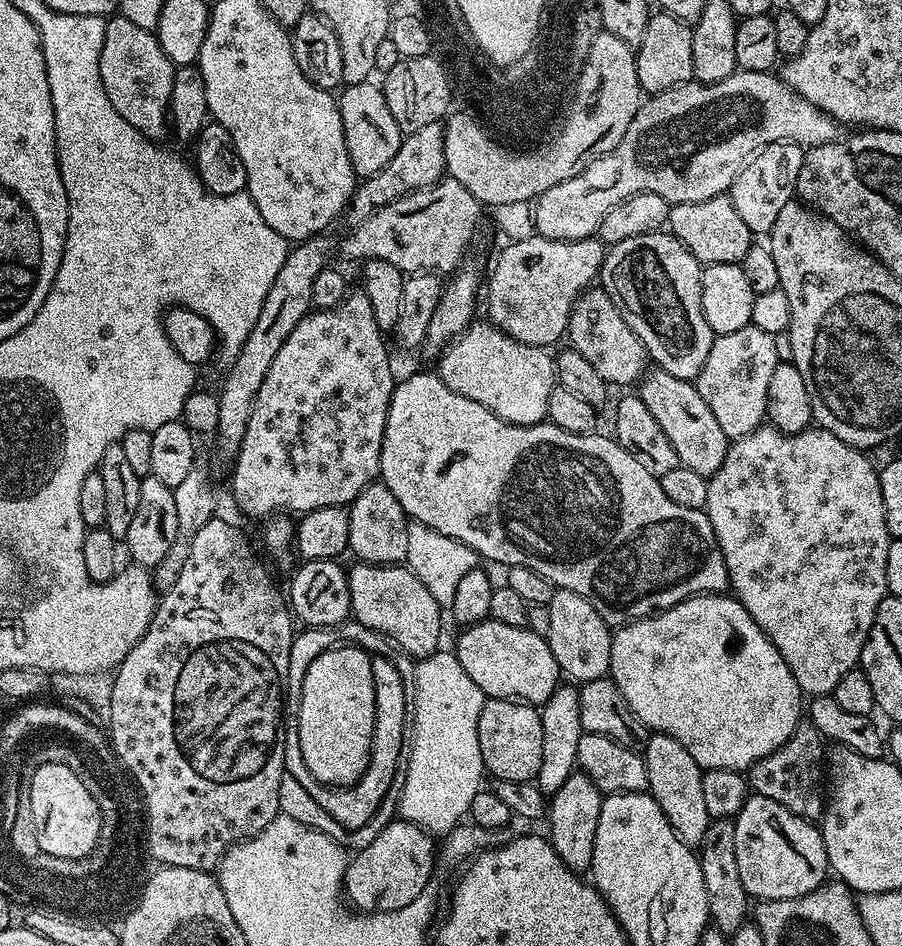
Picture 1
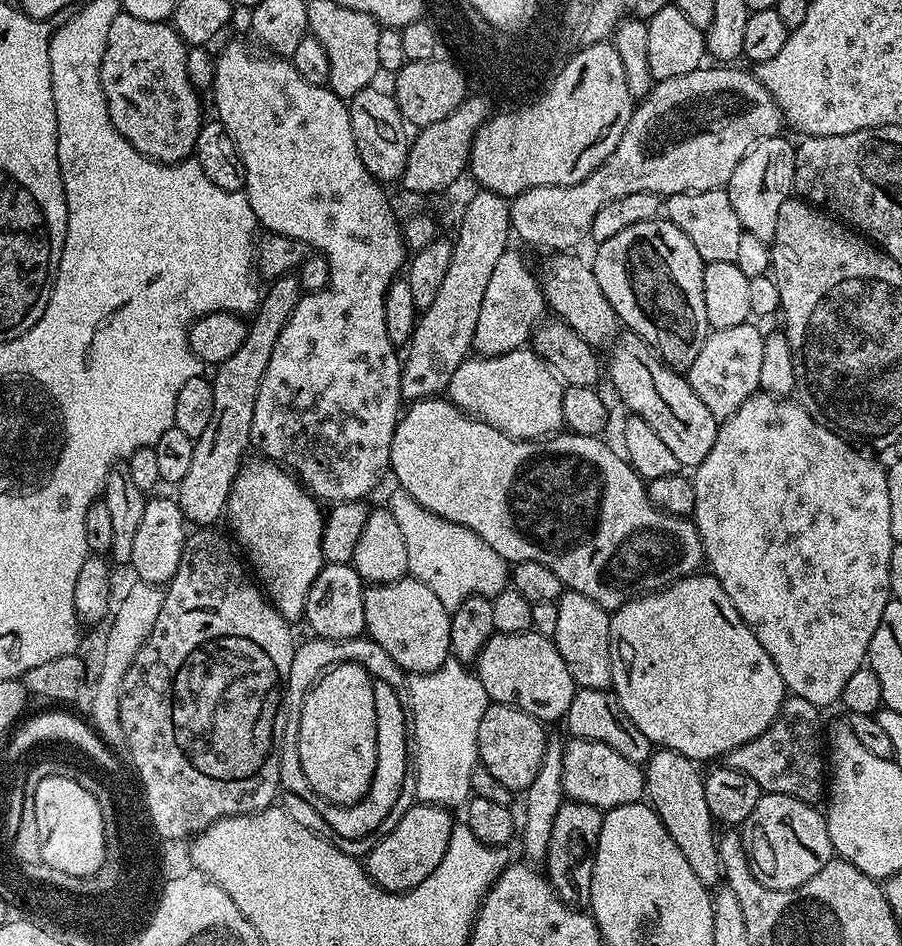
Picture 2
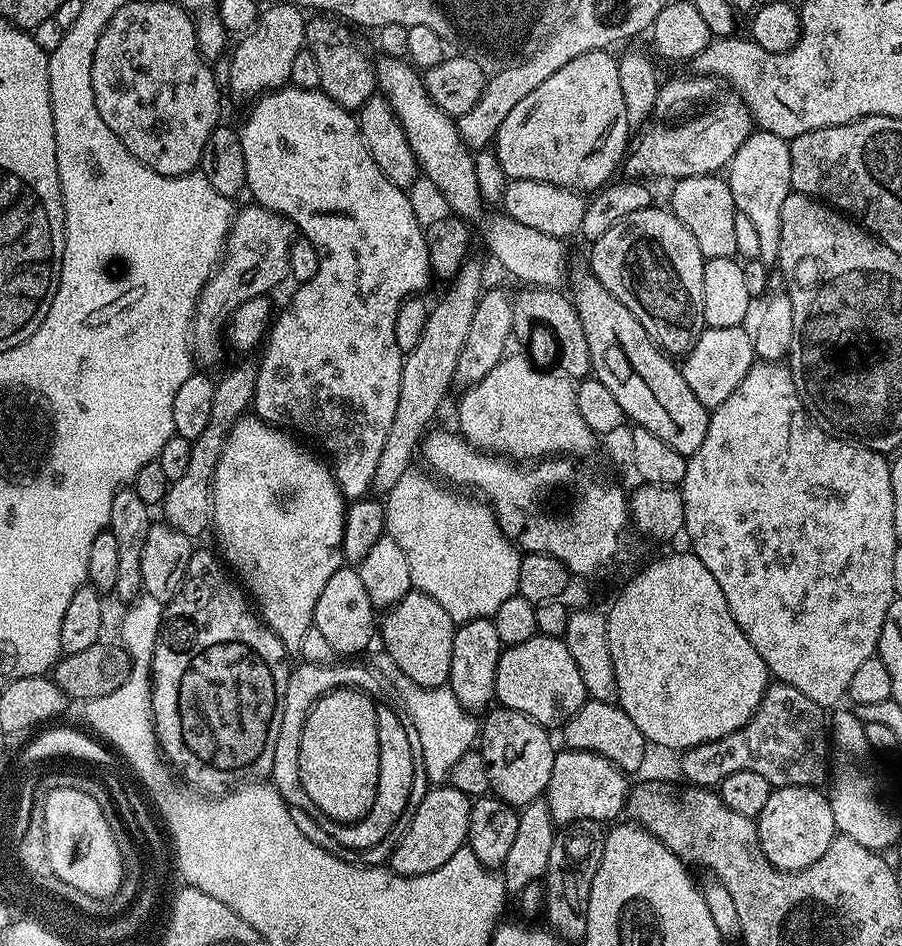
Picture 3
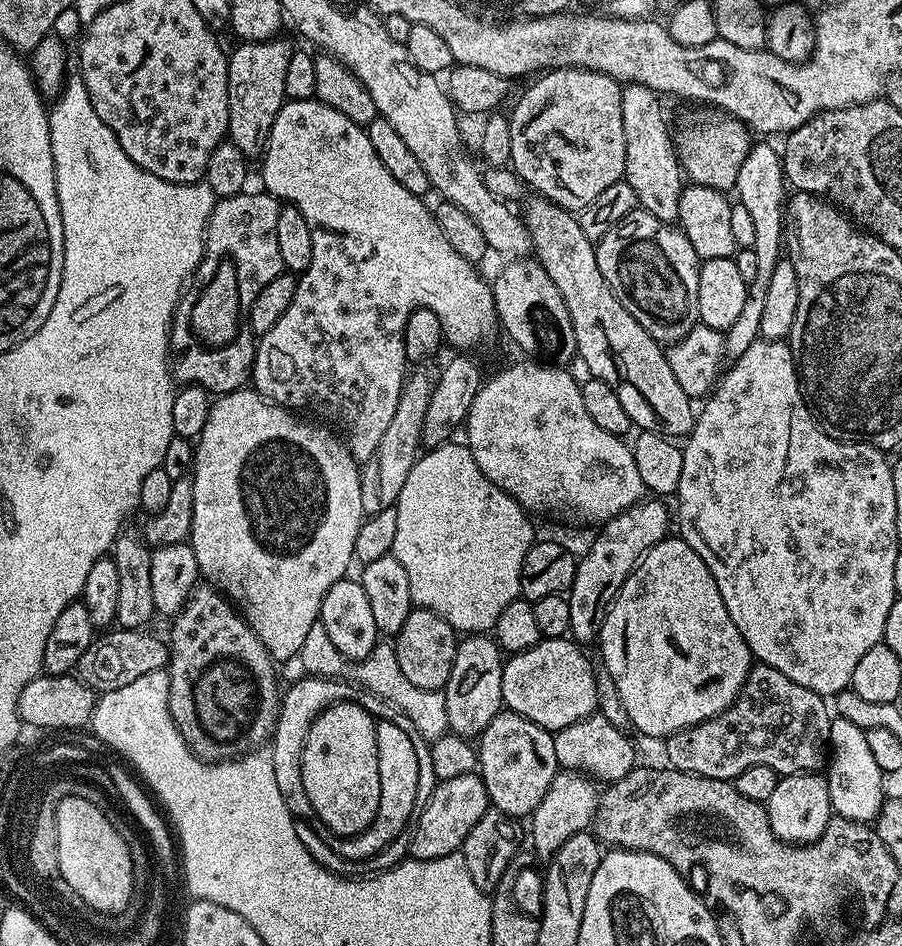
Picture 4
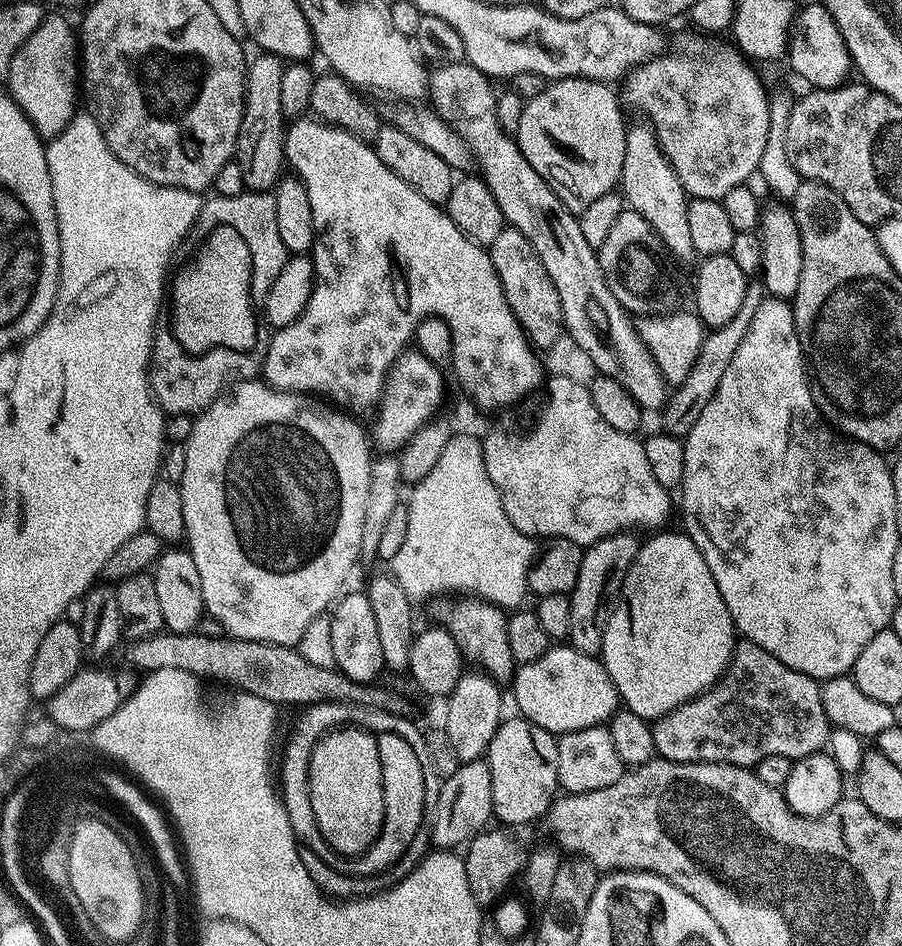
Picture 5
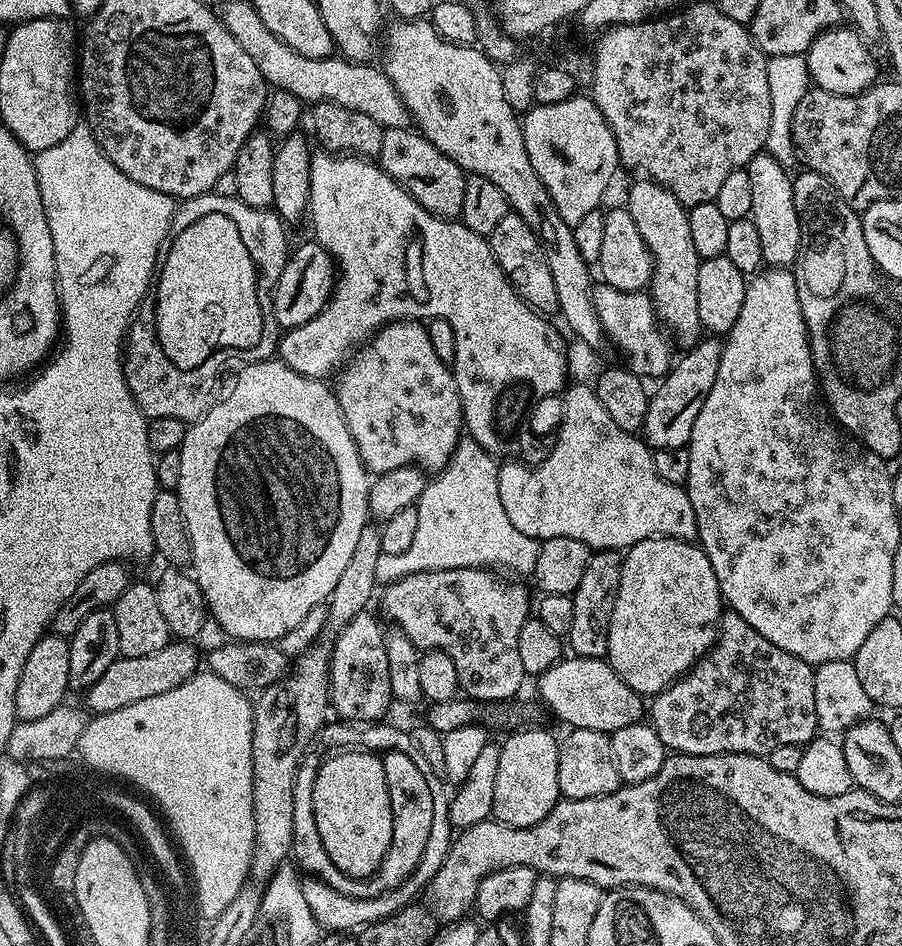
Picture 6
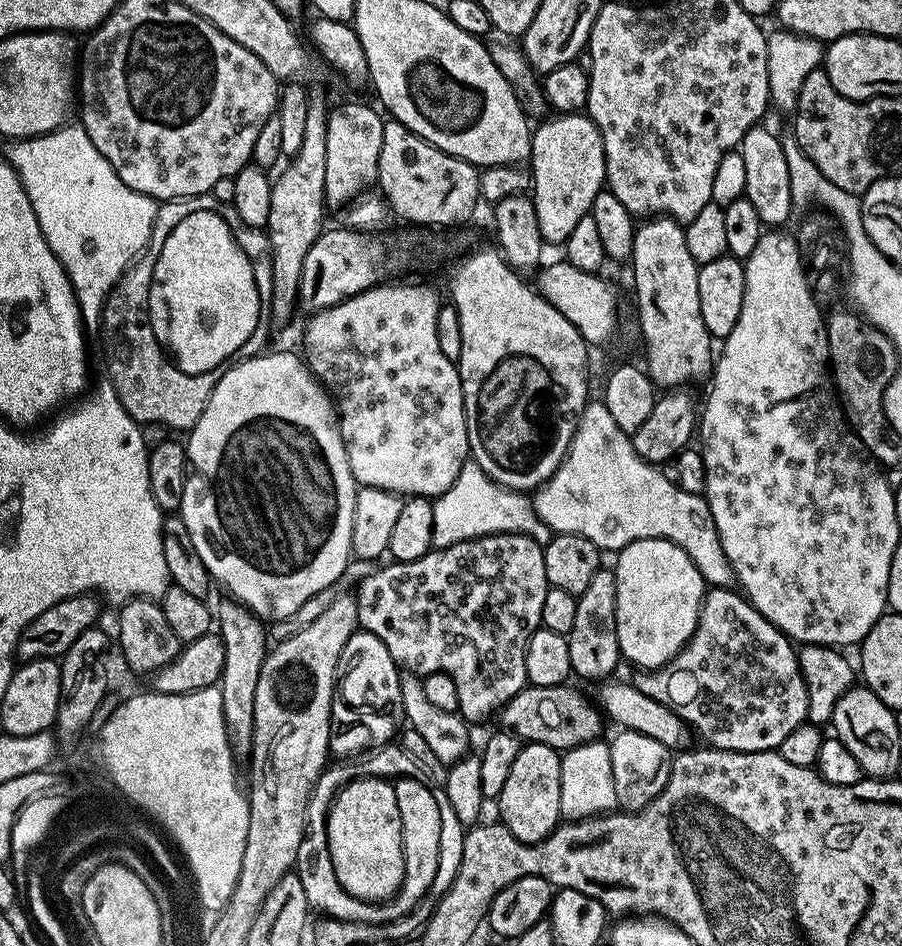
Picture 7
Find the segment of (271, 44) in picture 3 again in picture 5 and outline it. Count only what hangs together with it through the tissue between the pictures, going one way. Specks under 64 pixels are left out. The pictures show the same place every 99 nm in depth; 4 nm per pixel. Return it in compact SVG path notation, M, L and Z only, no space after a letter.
M256 54L256 57L253 60L251 57L246 64L242 126L238 134L234 162L242 169L245 189L254 192L275 189L286 168L284 158L286 117L282 114L282 104L279 102L284 70L285 65L280 57L271 54Z

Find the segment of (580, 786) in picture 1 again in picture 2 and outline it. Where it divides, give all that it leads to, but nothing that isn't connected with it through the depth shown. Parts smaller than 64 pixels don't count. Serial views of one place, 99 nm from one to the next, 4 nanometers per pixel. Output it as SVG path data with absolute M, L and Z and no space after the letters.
M565 802L554 818L554 827L550 830L550 846L546 857L546 875L554 886L564 904L581 910L587 909L590 904L590 882L594 874L594 849L598 846L598 834L602 830L604 812L594 806L586 806L575 802Z

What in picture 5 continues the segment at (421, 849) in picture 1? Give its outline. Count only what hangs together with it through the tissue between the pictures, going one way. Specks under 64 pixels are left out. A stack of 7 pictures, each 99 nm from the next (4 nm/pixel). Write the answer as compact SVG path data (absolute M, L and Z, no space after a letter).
M484 758L463 761L456 767L454 774L450 774L450 778L442 781L435 793L434 811L430 816L432 840L436 843L433 845L440 850L459 849L459 844L460 847L467 845L472 837L485 831L492 819L492 787L488 761Z

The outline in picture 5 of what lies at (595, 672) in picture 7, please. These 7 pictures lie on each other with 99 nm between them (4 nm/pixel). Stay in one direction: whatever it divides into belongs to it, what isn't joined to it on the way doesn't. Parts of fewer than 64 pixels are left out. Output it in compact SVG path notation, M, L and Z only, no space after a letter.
M631 531L612 532L606 538L584 548L582 566L578 570L578 582L572 587L570 593L572 601L570 602L570 634L568 640L571 647L577 648L588 656L600 656L600 648L604 645L604 627L608 621L609 611L614 601L619 597L620 587L624 584L626 574L630 570L642 543L641 537L636 536L639 535L633 534Z

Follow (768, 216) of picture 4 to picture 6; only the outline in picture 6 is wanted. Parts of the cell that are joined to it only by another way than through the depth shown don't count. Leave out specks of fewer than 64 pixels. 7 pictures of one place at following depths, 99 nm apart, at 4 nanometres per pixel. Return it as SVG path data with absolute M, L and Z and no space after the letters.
M719 339L697 340L693 348L683 353L681 360L679 357L673 363L670 371L657 383L660 385L651 389L642 429L642 439L649 448L688 447L690 434L694 430L694 418L698 418L702 402L706 402L706 394L710 394L710 386L714 386L714 378L718 378L718 362L722 358L723 349Z

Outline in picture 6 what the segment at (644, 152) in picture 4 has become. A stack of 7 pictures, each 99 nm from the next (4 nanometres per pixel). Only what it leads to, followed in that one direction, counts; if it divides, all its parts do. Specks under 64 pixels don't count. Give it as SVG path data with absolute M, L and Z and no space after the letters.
M639 179L633 182L628 192L626 207L652 255L652 305L656 317L674 337L675 343L687 350L693 348L702 336L698 318L698 266L701 258L698 250L694 250L694 242L690 242L688 208L655 180Z

